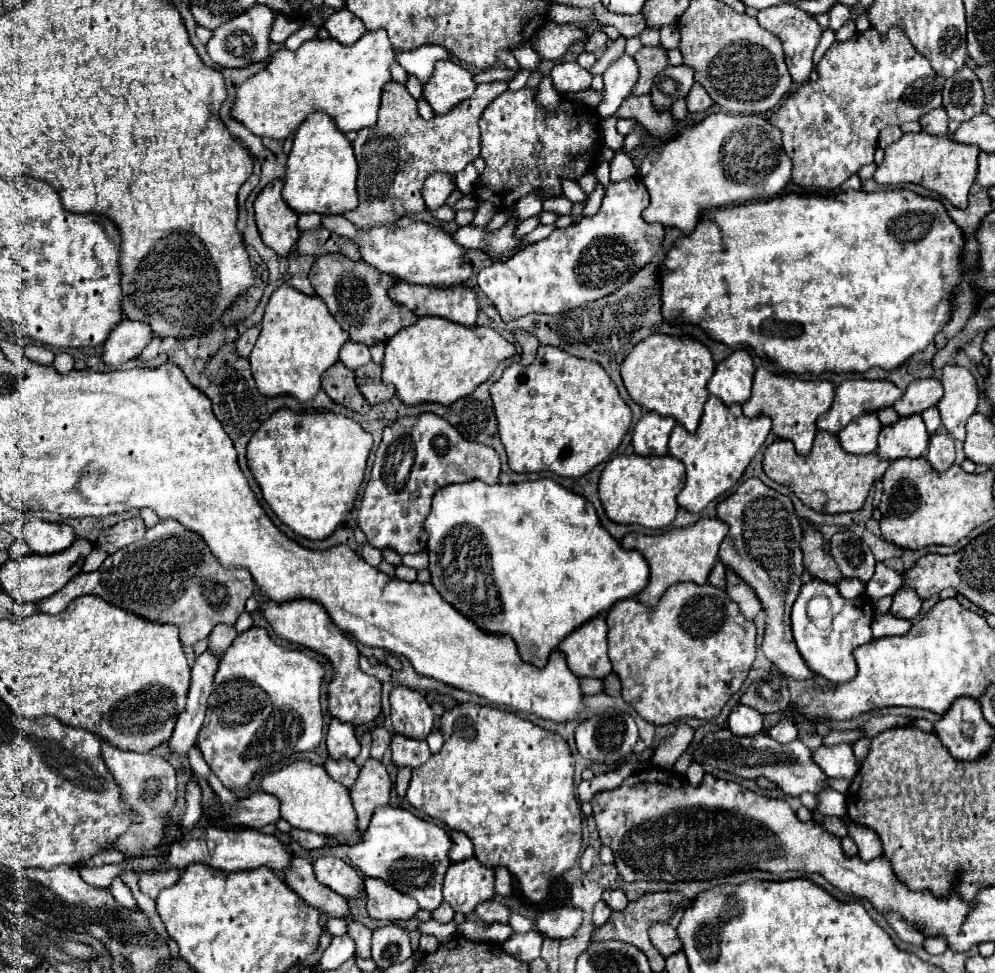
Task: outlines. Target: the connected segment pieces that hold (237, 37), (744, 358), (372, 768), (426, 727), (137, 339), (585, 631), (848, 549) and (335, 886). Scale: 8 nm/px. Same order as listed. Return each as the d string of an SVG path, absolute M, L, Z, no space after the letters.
M254 4L254 6L246 8L242 14L234 16L232 20L220 24L206 44L210 58L222 68L244 68L248 64L266 60L268 46L270 46L268 34L270 34L274 18L276 18L276 14L272 14L272 10L268 10L266 6Z
M736 350L716 366L716 372L708 382L708 392L726 402L726 406L742 404L752 392L752 378L754 364L750 354L746 350Z
M374 758L366 760L366 764L360 768L356 784L348 788L352 806L358 816L358 832L360 834L368 828L374 808L388 804L390 788L392 788L392 782L388 778L384 764Z
M406 686L392 688L392 724L396 734L406 738L426 740L434 728L434 712L428 706L426 698Z
M122 320L102 344L102 360L106 366L118 366L132 360L152 340L152 330L144 322Z
M596 616L578 630L574 630L560 644L560 652L566 656L568 668L576 676L606 678L612 672L604 632L606 632L604 616Z
M844 530L844 532L834 534L828 550L834 556L836 564L840 566L842 576L858 578L862 584L866 584L872 578L876 560L870 548L854 532Z
M324 856L316 860L314 872L324 886L332 888L336 894L344 896L346 900L354 900L364 892L364 878L346 862L334 856Z

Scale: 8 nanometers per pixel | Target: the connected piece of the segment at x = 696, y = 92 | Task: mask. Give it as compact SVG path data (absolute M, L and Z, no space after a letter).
M694 84L692 90L688 92L686 96L686 106L688 106L688 112L704 112L712 106L712 98L708 96L708 92L700 86L700 84Z

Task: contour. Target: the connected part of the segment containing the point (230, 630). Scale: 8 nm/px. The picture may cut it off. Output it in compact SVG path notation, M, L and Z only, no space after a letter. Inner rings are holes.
M216 626L208 638L208 650L214 656L222 656L234 638L236 638L234 626Z

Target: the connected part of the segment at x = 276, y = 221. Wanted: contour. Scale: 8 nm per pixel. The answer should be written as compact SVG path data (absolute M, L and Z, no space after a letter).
M282 180L270 182L254 200L256 226L262 242L270 246L276 254L288 256L298 242L298 214L286 206L282 200Z

